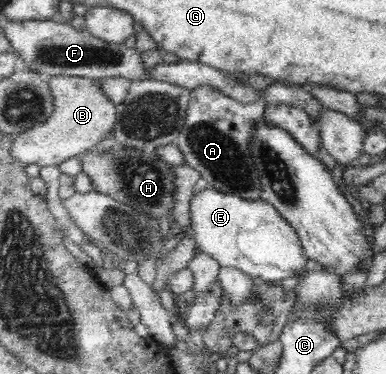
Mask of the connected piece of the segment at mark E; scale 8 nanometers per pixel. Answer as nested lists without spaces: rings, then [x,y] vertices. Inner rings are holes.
[[[212,187],[195,194],[190,204],[190,222],[197,247],[215,257],[221,267],[238,269],[252,279],[263,279],[269,284],[279,285],[286,279],[298,277],[298,274],[304,271],[309,257],[301,244],[300,236],[288,220],[280,215],[274,204],[262,198],[244,199],[236,195],[228,195]]]

